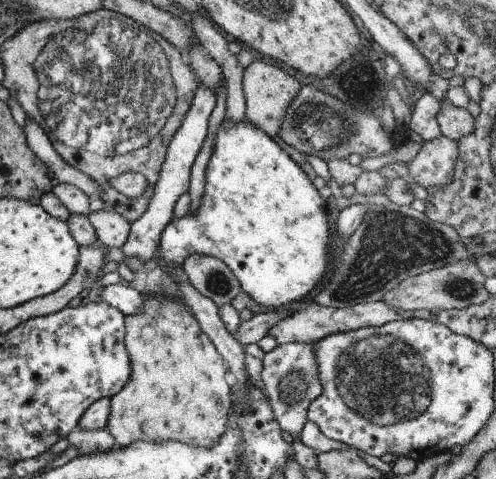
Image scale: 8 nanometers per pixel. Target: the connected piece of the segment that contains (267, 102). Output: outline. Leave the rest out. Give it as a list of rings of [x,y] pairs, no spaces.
[[[254,60],[242,71],[242,94],[244,97],[244,117],[256,128],[273,137],[280,128],[282,117],[286,112],[289,102],[300,90],[299,82],[293,76],[289,76],[285,70],[267,64],[263,60]]]

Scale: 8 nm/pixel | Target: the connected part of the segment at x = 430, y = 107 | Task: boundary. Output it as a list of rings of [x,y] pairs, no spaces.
[[[422,92],[414,103],[407,128],[417,134],[422,142],[439,139],[442,135],[438,123],[435,121],[439,110],[438,100],[428,92]]]

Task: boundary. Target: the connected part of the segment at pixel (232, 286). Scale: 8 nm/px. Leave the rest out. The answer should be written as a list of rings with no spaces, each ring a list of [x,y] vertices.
[[[194,253],[187,256],[181,270],[193,289],[209,298],[217,308],[230,304],[242,290],[229,268],[210,255]]]

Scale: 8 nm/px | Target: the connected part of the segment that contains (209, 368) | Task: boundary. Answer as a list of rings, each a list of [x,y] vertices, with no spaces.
[[[159,293],[141,294],[140,311],[124,316],[124,348],[130,376],[121,390],[110,397],[105,428],[117,447],[125,447],[133,441],[176,441],[189,447],[212,448],[224,432],[231,406],[227,367],[181,300]]]

